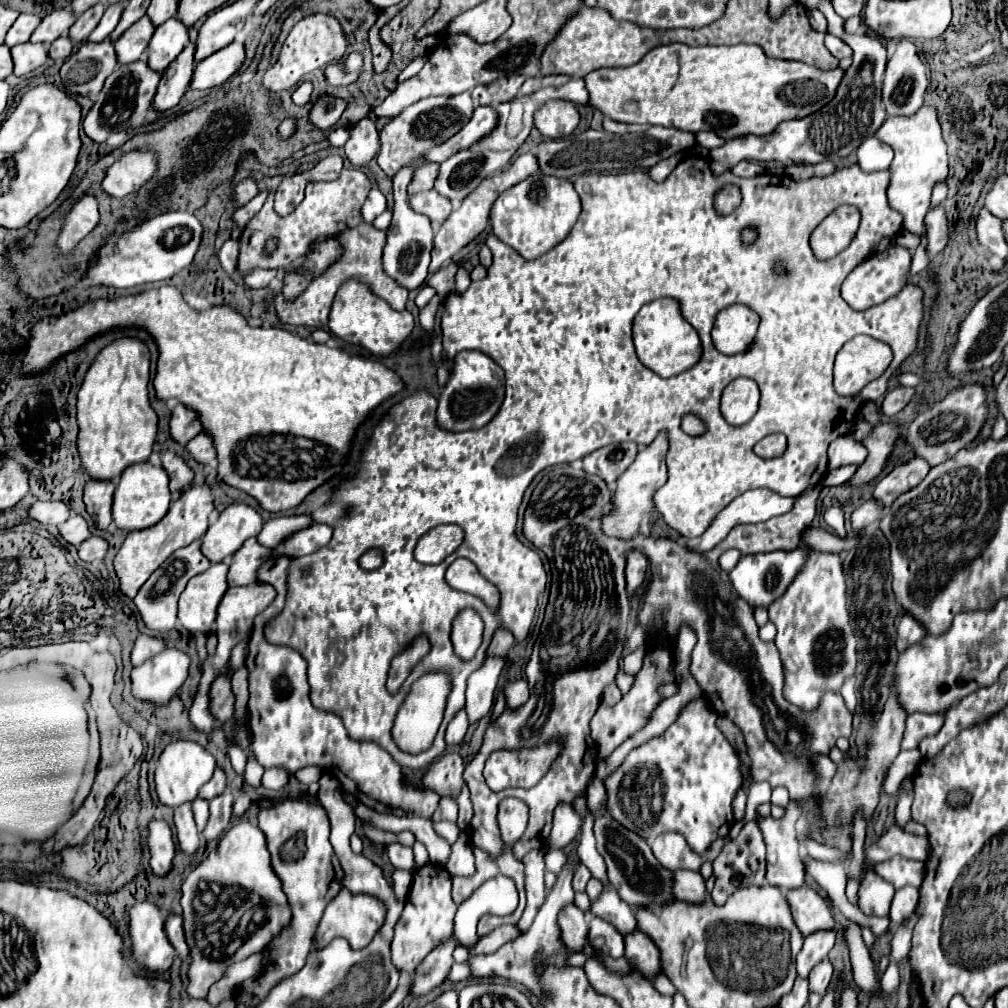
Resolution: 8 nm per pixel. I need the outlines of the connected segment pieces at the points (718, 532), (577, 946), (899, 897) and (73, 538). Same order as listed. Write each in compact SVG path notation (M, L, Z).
M749 490L737 496L727 508L723 508L711 526L703 532L703 536L687 540L687 548L697 552L707 552L717 546L725 536L741 524L759 524L767 522L773 516L785 514L793 508L793 498L783 498L771 490Z
M567 904L559 916L557 916L557 924L561 930L561 942L579 952L583 948L583 944L587 942L587 922L585 922L585 914L575 906L575 904Z
M903 886L895 892L895 898L893 898L893 904L891 904L891 920L893 920L893 926L903 918L903 916L909 916L913 914L913 908L917 906L919 901L919 890L913 888L913 886Z
M71 516L61 528L59 528L59 534L65 542L73 544L73 546L79 546L85 538L89 538L89 526L87 522L81 518L81 516Z

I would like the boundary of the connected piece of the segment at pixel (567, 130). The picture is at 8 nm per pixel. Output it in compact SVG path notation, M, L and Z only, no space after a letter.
M551 100L549 104L543 104L535 112L535 128L539 128L539 132L545 138L551 140L569 138L577 126L579 126L579 112L573 102Z

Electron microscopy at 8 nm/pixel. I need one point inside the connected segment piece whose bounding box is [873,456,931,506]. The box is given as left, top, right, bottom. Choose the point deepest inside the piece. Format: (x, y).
(907, 475)

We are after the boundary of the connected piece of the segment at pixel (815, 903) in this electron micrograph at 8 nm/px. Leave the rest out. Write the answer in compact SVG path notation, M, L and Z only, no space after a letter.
M803 886L797 890L789 890L785 898L791 908L793 922L797 924L803 936L809 936L811 932L825 928L835 928L827 902L813 888Z

